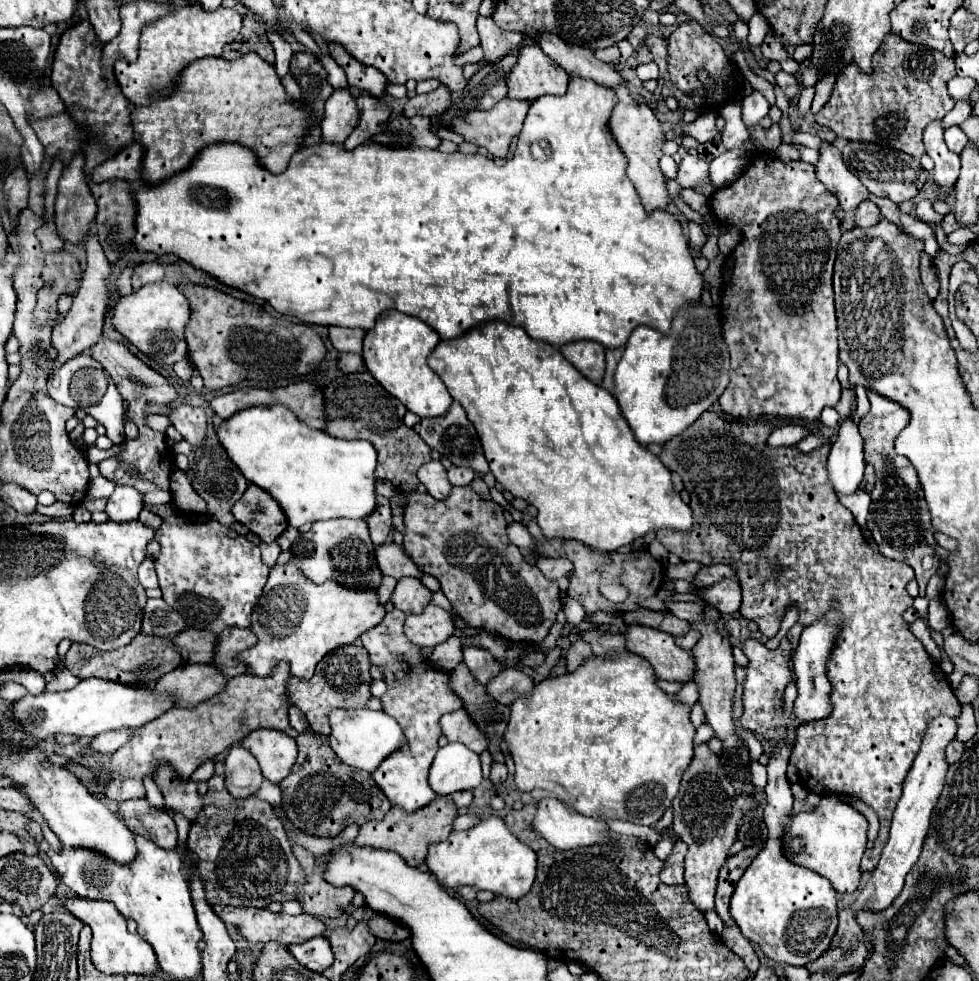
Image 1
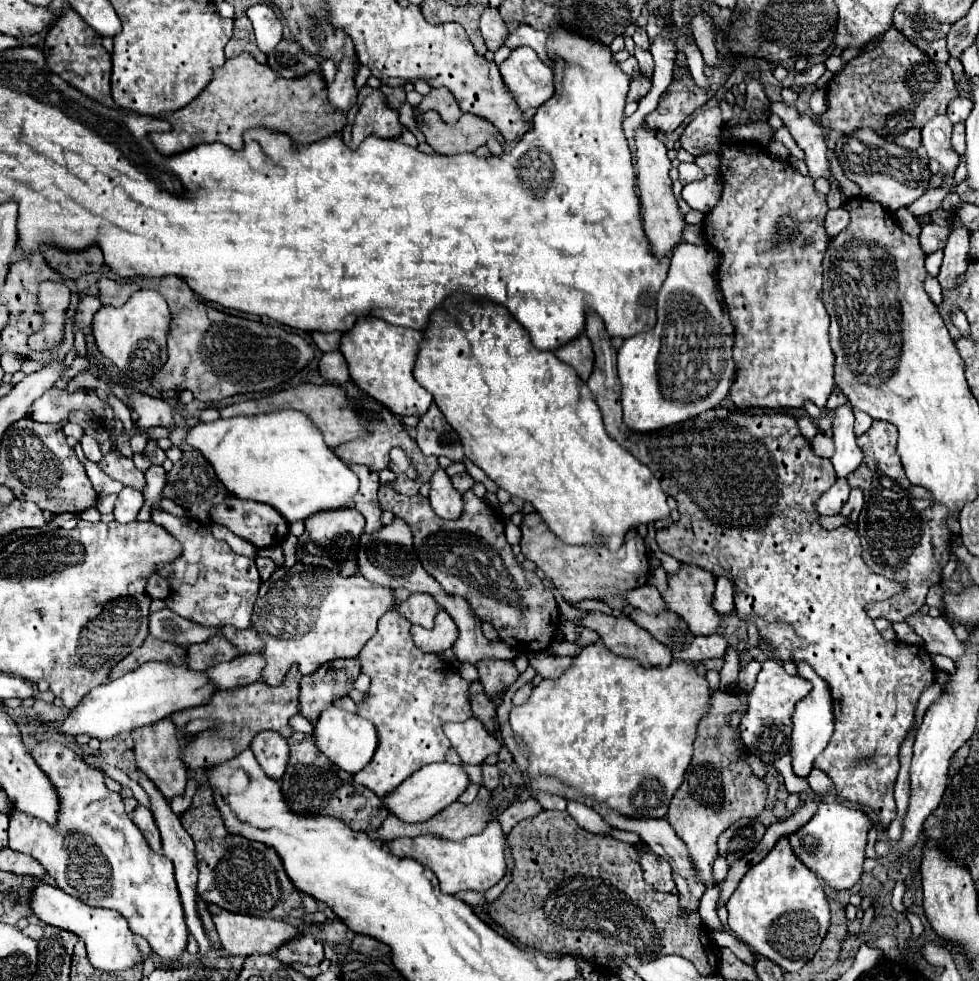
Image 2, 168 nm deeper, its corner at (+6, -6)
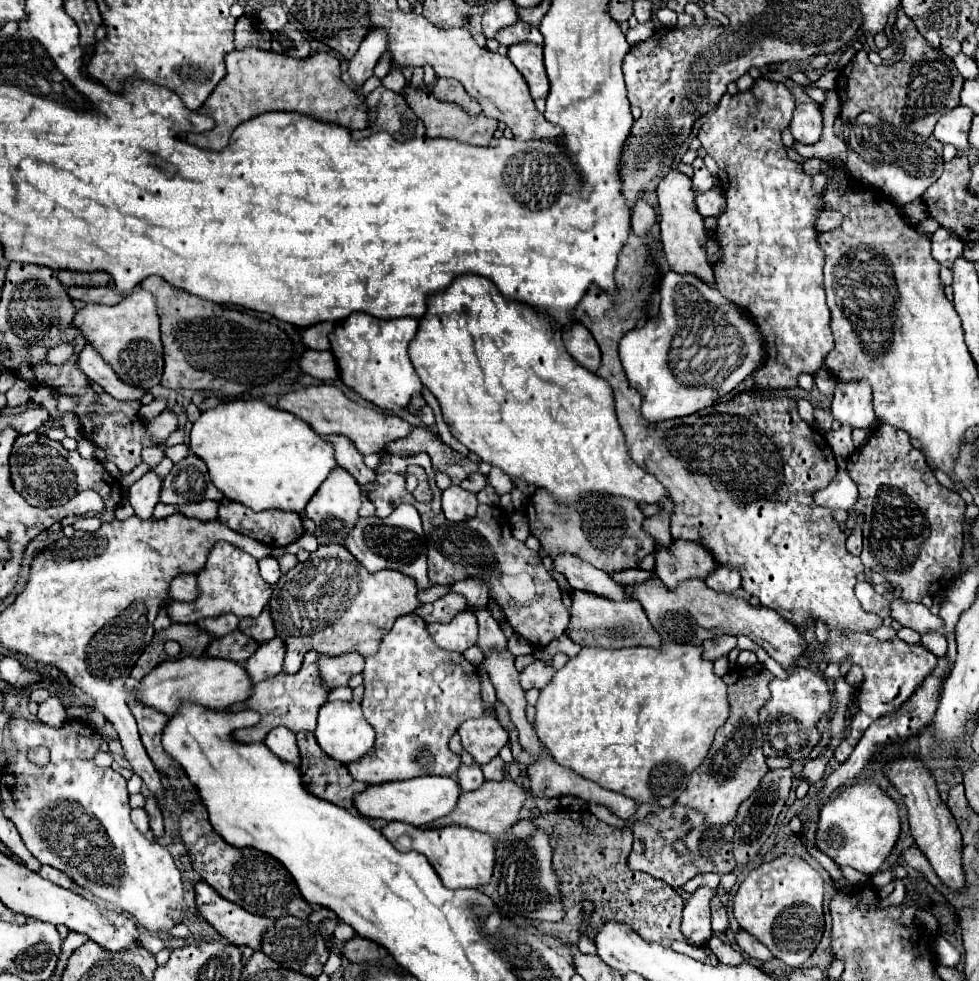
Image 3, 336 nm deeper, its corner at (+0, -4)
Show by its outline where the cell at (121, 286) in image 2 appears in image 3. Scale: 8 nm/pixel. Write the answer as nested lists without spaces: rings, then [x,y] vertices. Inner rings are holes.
[[[71,286],[67,288],[67,294],[71,300],[81,300],[87,304],[117,304],[123,296],[117,294],[109,286],[97,286],[97,288],[81,288],[81,286]]]

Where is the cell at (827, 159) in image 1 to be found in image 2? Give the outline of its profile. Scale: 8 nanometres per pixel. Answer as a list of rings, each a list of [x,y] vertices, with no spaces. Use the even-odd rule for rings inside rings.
[[[771,102],[771,112],[777,114],[787,130],[791,132],[797,146],[805,152],[805,164],[809,168],[809,176],[833,180],[831,164],[829,164],[829,148],[823,136],[823,128],[809,116],[799,114],[795,106],[785,106],[783,102]]]

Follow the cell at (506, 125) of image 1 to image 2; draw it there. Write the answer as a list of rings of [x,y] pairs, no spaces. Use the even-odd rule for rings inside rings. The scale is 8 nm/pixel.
[[[425,112],[417,116],[419,130],[425,134],[427,144],[439,154],[465,154],[475,152],[479,146],[485,146],[487,140],[497,138],[499,142],[501,132],[485,118],[475,114],[463,114],[455,126],[449,126],[441,120],[437,112]]]

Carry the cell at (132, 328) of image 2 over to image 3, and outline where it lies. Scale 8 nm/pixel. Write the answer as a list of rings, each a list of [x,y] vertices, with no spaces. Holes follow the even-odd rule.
[[[135,288],[115,306],[85,304],[77,310],[73,324],[125,384],[149,390],[161,382],[163,344],[159,332],[159,314],[151,292]]]

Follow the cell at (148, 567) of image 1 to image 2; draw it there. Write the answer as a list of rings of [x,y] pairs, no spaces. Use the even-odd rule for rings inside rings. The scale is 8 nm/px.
[[[151,574],[147,578],[147,586],[145,586],[147,594],[151,598],[165,598],[169,594],[169,584],[165,582],[165,578],[161,578],[159,574]]]

